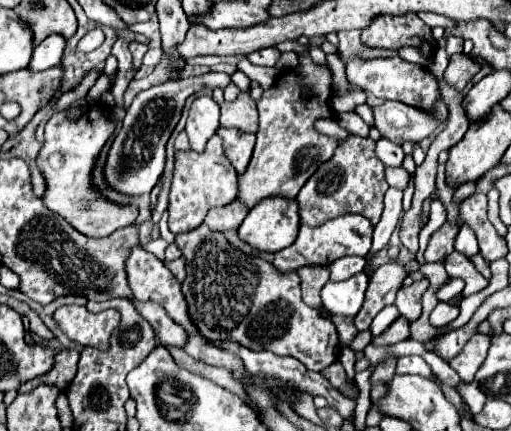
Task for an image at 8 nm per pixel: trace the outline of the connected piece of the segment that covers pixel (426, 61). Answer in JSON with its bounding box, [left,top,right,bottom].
[397,46,433,67]

